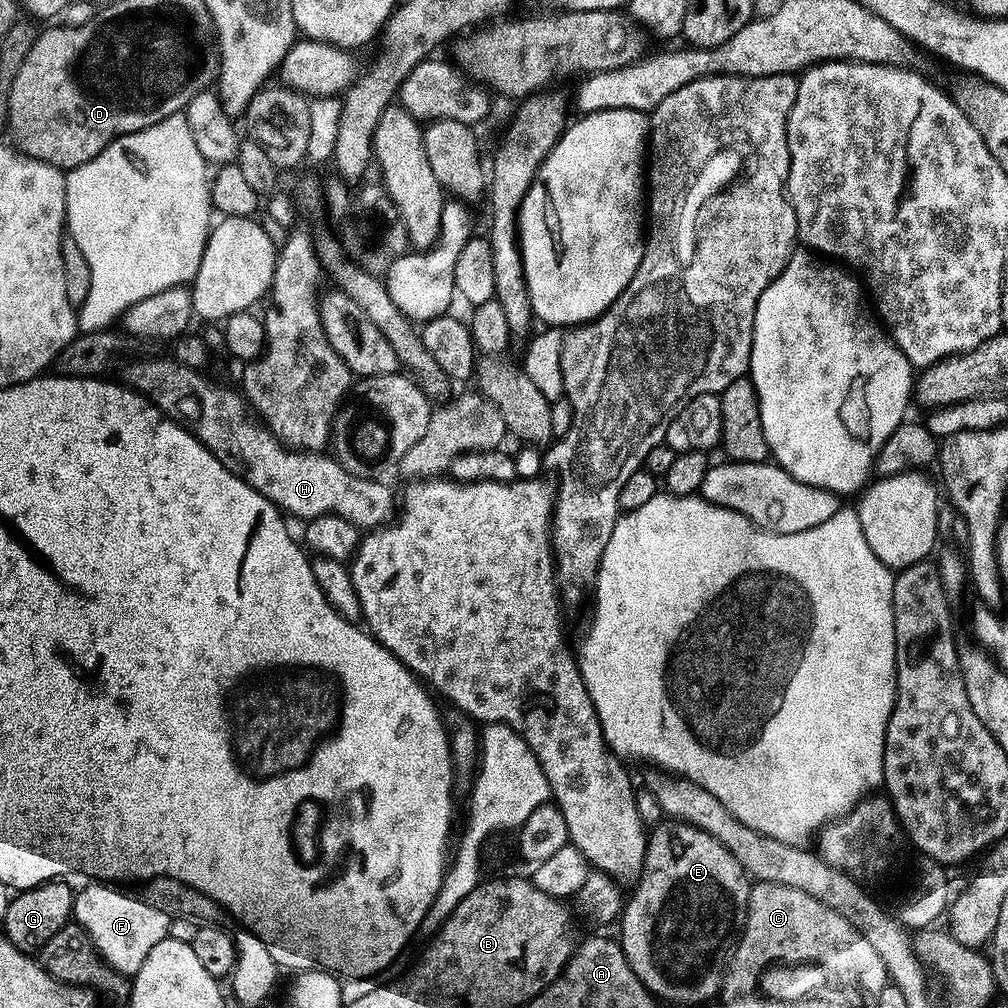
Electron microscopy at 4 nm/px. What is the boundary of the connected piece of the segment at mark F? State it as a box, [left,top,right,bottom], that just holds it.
[72,882,170,978]

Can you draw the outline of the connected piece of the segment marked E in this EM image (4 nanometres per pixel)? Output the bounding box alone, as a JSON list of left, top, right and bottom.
[618,818,750,1004]

